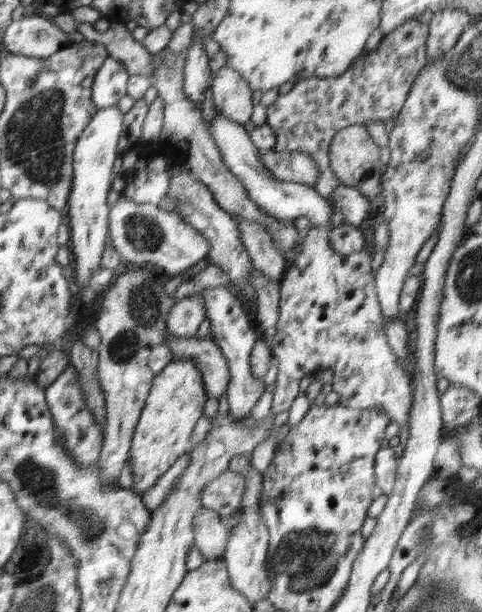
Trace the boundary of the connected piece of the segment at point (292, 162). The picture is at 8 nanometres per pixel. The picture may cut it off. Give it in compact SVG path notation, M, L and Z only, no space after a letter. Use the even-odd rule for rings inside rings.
M273 151L259 154L264 166L271 171L278 182L287 181L313 187L317 180L319 166L309 154L300 151Z

